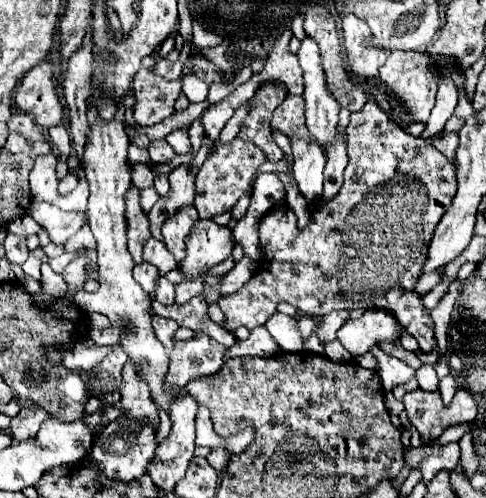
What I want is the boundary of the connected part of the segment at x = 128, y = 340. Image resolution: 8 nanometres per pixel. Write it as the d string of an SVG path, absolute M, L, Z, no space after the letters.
M88 100L88 124L90 130L86 134L86 146L84 146L84 174L90 184L90 198L88 198L88 224L92 228L92 234L98 244L98 282L100 290L94 294L78 292L76 304L86 312L100 312L110 318L112 326L118 326L122 322L130 322L134 326L132 334L126 334L120 342L128 356L136 362L138 358L148 358L148 364L140 370L140 376L150 386L150 396L154 402L158 402L164 410L168 410L168 404L172 398L176 398L182 390L172 388L170 392L164 390L164 374L168 368L168 354L160 340L154 336L154 328L150 324L150 294L142 290L142 286L132 278L132 268L136 266L128 248L126 248L126 222L124 222L124 194L132 186L130 182L130 170L126 168L126 152L128 152L128 136L124 132L124 104L116 104L114 118L110 122L102 120L98 116L96 104Z

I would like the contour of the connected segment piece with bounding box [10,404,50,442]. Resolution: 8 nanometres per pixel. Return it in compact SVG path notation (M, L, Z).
M34 404L34 406L30 406L30 408L22 408L22 410L12 418L10 434L14 436L16 442L18 442L18 440L26 440L26 438L34 436L34 432L38 432L40 424L42 424L48 416L50 416L50 414L48 414L42 406L38 406L38 404Z

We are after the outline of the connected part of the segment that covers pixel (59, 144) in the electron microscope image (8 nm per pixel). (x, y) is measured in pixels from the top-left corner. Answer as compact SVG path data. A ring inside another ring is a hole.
M52 126L52 128L48 130L48 134L50 134L50 140L54 142L54 146L58 148L58 154L68 156L68 154L70 154L70 150L72 150L68 130L66 130L64 126Z

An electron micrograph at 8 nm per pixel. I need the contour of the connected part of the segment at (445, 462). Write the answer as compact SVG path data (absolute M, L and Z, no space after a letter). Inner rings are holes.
M450 442L444 446L428 446L428 448L408 448L404 452L406 462L412 468L422 470L422 480L430 482L440 470L454 470L460 462L460 446L458 442Z

